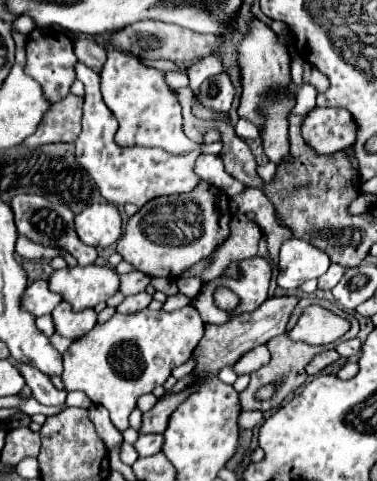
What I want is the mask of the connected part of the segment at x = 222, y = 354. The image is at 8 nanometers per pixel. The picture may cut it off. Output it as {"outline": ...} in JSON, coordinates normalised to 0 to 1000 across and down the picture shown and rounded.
{"outline":[[[724,615],[724,620],[708,620],[708,628],[698,628],[698,636],[687,636],[682,644],[639,653],[634,661],[613,661],[613,669],[602,669],[592,678],[549,674],[544,699],[533,703],[528,719],[517,723],[517,740],[523,740],[517,778],[549,782],[549,786],[576,782],[576,773],[592,761],[618,761],[666,723],[676,723],[687,715],[708,715],[719,703],[751,694],[788,628],[793,628],[788,615]]]}

